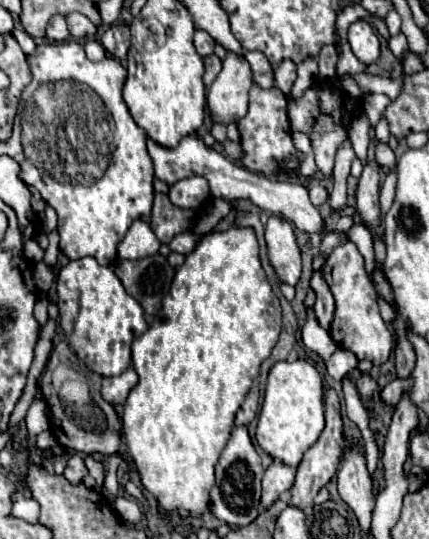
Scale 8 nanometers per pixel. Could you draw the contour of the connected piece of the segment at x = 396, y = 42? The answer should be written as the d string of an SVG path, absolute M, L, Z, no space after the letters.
M402 31L396 37L390 37L390 49L396 57L402 57L408 51L408 41L406 41L406 35Z

